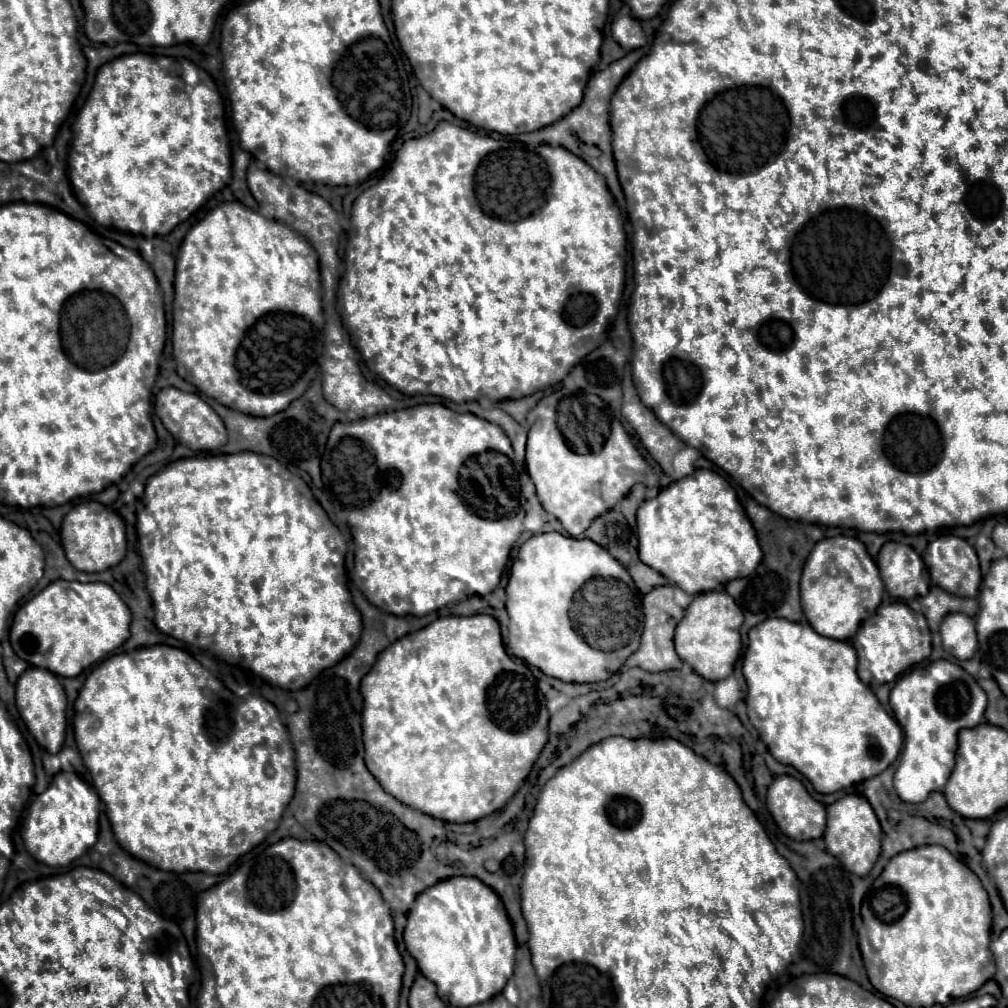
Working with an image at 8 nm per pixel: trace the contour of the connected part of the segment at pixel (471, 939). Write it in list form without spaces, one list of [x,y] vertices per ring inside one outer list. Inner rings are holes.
[[[455,876],[437,882],[435,886],[421,892],[409,912],[405,926],[405,946],[417,960],[419,970],[425,978],[437,984],[437,994],[451,1006],[475,1006],[503,990],[515,968],[515,934],[507,918],[501,898],[479,878]]]

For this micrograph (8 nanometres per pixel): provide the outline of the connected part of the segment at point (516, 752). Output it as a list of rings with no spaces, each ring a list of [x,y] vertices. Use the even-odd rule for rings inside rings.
[[[475,614],[475,616],[441,616],[431,622],[429,626],[403,636],[401,640],[387,646],[379,656],[373,668],[363,676],[361,680],[361,696],[365,702],[363,708],[363,742],[365,748],[364,761],[367,770],[379,780],[383,790],[387,790],[391,796],[395,796],[399,802],[407,804],[413,810],[419,810],[423,814],[429,814],[433,818],[465,824],[465,822],[477,822],[485,818],[485,814],[493,814],[495,810],[503,808],[513,794],[521,788],[523,780],[531,772],[535,760],[539,758],[545,742],[547,742],[547,724],[549,724],[549,712],[545,708],[545,700],[539,700],[537,696],[537,682],[527,668],[527,664],[515,664],[501,640],[499,622],[493,616],[487,614]]]

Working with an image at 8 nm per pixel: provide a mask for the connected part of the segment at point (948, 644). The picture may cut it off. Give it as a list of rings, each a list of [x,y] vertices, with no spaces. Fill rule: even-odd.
[[[947,614],[941,622],[943,650],[957,660],[969,660],[977,650],[975,620],[965,614]]]

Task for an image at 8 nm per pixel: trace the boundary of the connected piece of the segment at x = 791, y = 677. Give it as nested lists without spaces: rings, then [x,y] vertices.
[[[769,618],[769,620],[765,620],[765,622],[761,622],[761,624],[757,624],[755,628],[749,630],[749,646],[747,646],[747,652],[745,652],[745,658],[743,658],[743,676],[747,680],[747,698],[745,698],[745,702],[747,702],[749,722],[757,728],[761,740],[769,748],[771,756],[777,762],[789,764],[795,770],[799,770],[813,784],[813,788],[819,794],[833,794],[833,792],[839,792],[839,790],[849,788],[853,784],[865,782],[869,778],[881,774],[883,770],[887,770],[895,762],[895,758],[899,756],[899,750],[903,746],[901,726],[885,712],[885,708],[879,704],[879,700],[875,698],[871,688],[859,680],[859,676],[857,676],[857,652],[849,642],[841,642],[841,640],[821,636],[807,622],[791,622],[791,620],[785,620],[785,618]]]

